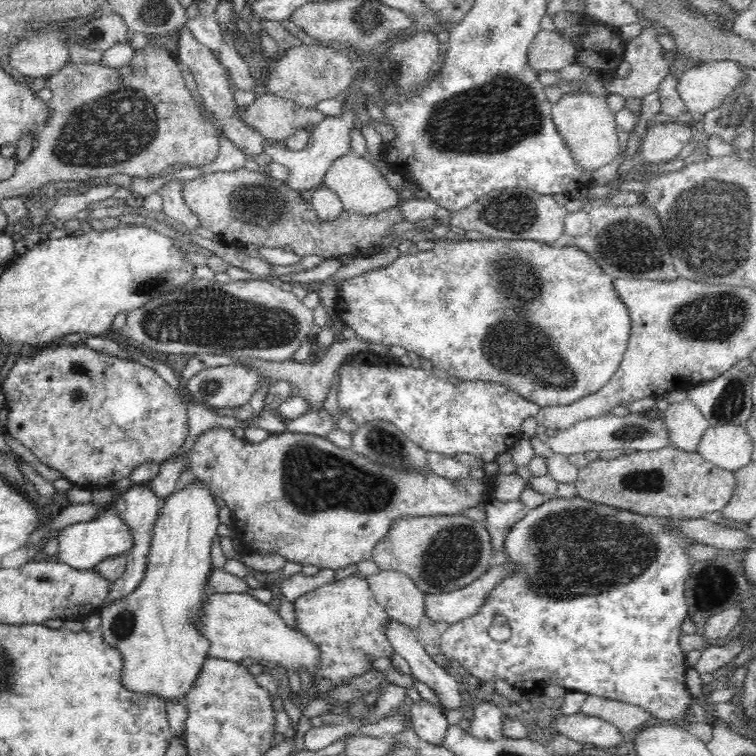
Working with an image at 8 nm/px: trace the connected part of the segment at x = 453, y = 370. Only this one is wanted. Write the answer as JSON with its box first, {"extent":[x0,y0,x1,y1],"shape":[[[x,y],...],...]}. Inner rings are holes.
{"extent":[336,237,631,408],"shape":[[[461,237],[452,241],[439,240],[431,250],[419,251],[415,255],[400,255],[388,266],[376,268],[351,280],[342,280],[336,284],[336,291],[336,311],[340,320],[371,348],[382,350],[391,345],[400,346],[430,360],[435,369],[443,372],[444,377],[455,381],[496,382],[516,391],[526,401],[534,402],[540,408],[570,405],[600,390],[618,370],[631,336],[630,313],[614,291],[614,280],[602,271],[598,263],[576,246],[553,247],[537,240],[463,240]]]}

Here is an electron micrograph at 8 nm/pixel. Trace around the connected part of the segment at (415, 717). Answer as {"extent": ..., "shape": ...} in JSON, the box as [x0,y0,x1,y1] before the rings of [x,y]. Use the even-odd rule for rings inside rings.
{"extent":[409,699,448,746],"shape":[[[421,699],[410,707],[409,720],[422,741],[442,746],[448,725],[441,706],[432,705],[426,699]]]}

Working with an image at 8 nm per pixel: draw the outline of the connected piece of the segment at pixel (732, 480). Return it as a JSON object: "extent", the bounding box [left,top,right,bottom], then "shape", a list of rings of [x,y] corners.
{"extent":[574,446,736,519],"shape":[[[672,446],[653,451],[636,451],[634,453],[617,453],[616,456],[601,455],[579,469],[578,478],[574,480],[577,494],[584,500],[623,508],[636,514],[647,513],[648,516],[663,516],[670,519],[694,519],[724,508],[736,490],[736,477],[729,471],[700,456],[698,452],[686,452]]]}

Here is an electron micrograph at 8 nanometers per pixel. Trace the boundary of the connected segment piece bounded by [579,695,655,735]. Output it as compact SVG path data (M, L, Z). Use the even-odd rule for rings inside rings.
M594 695L586 696L579 712L614 724L624 735L632 733L634 728L646 727L646 724L655 717L640 706Z

